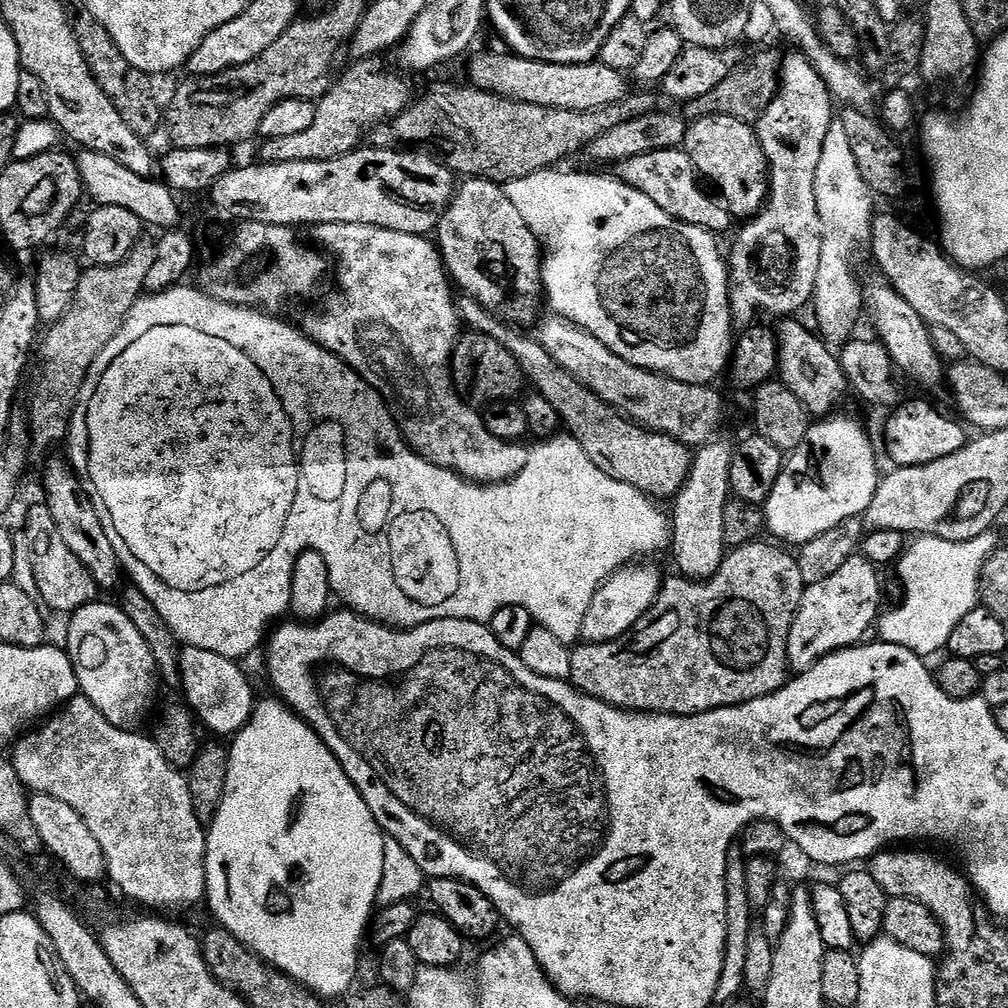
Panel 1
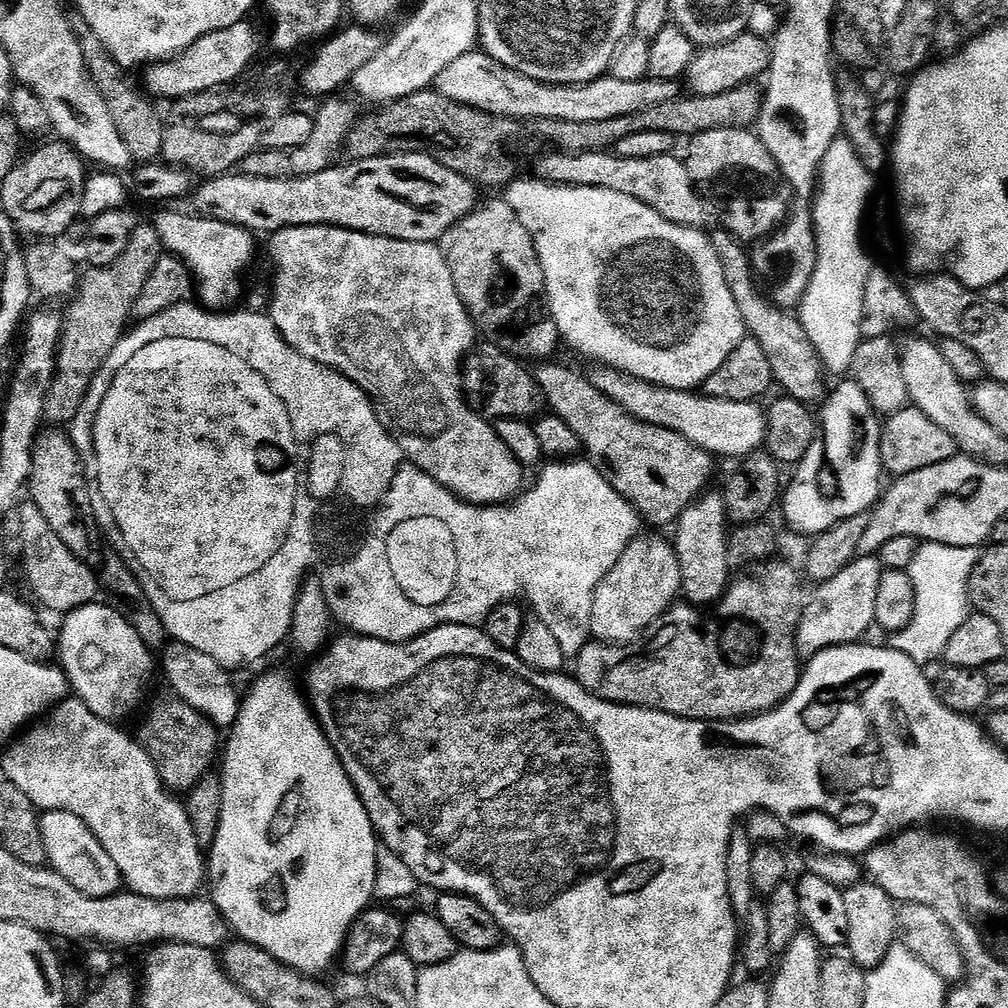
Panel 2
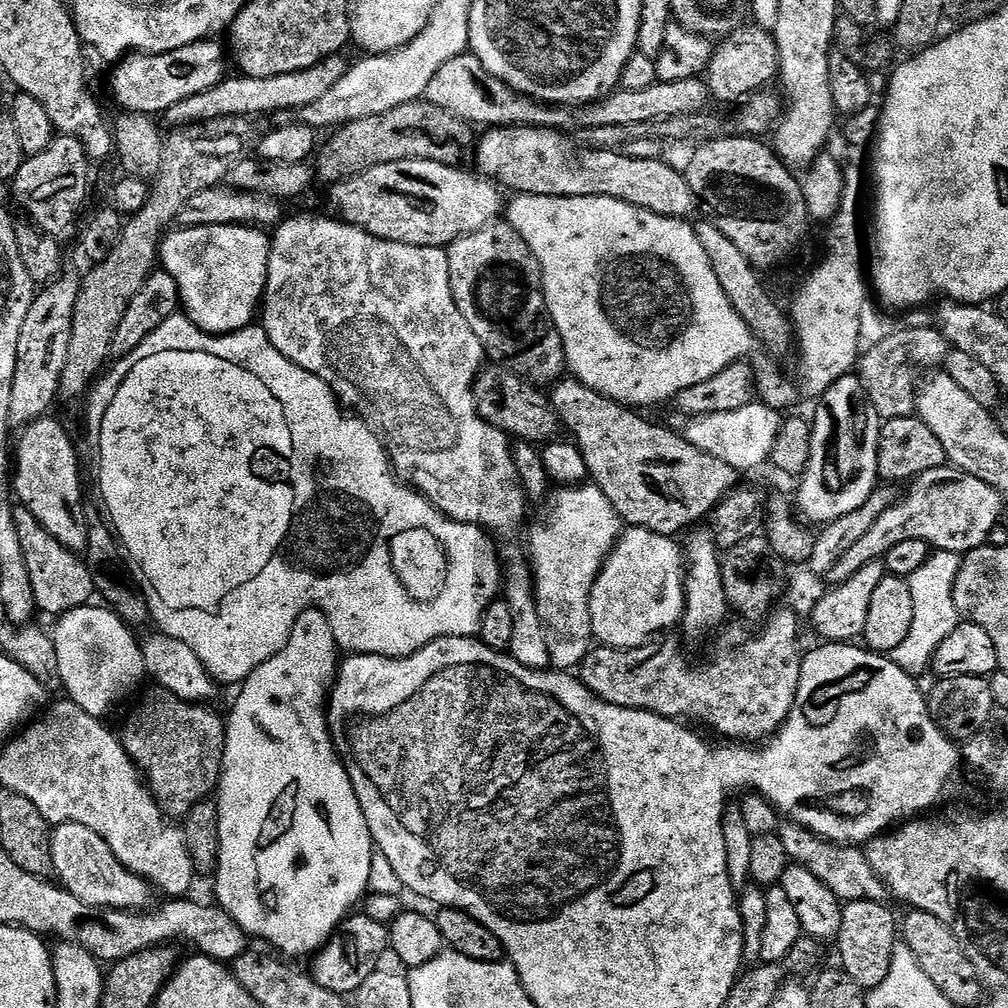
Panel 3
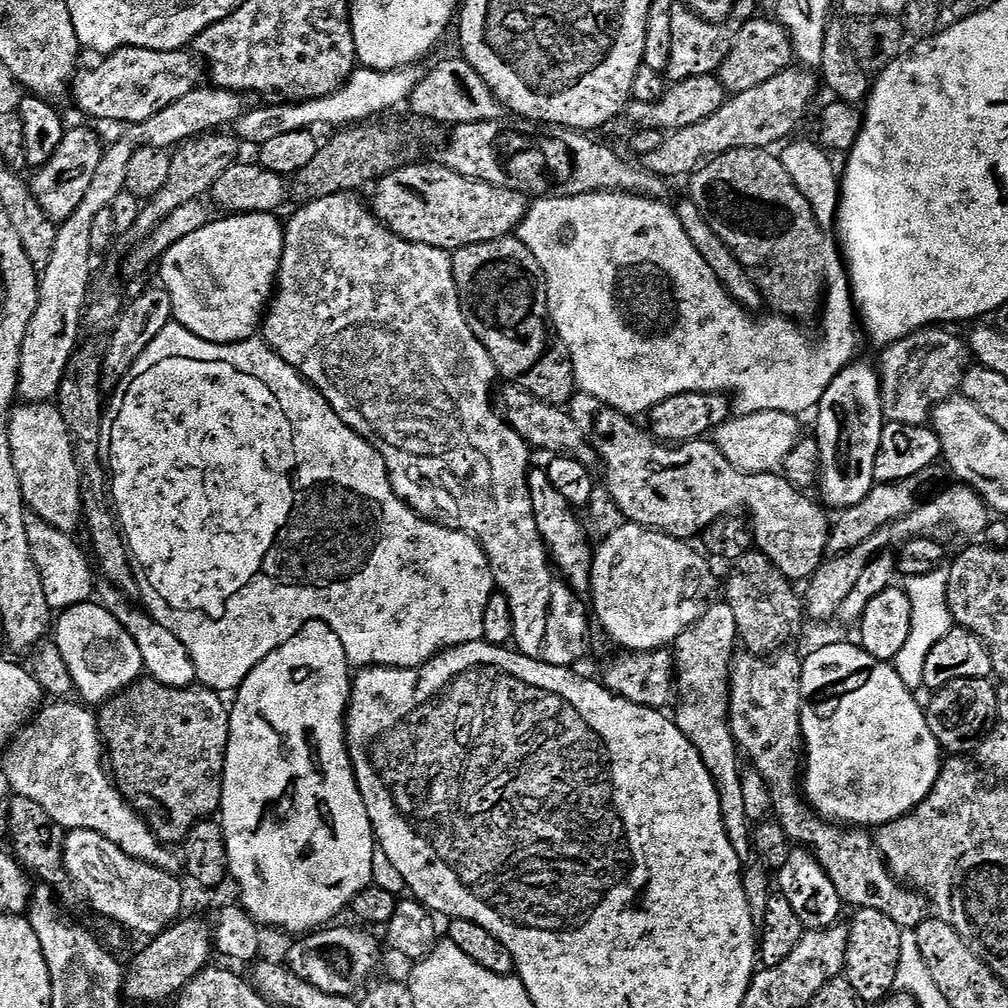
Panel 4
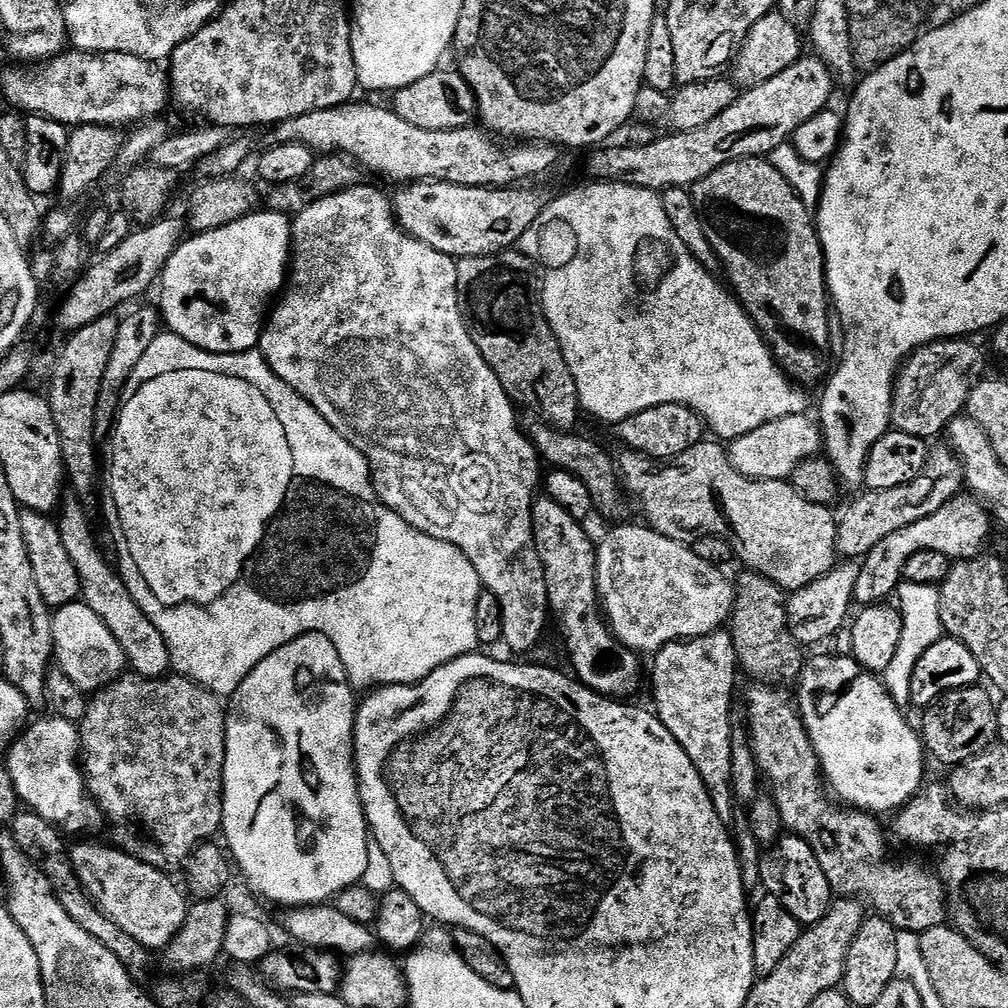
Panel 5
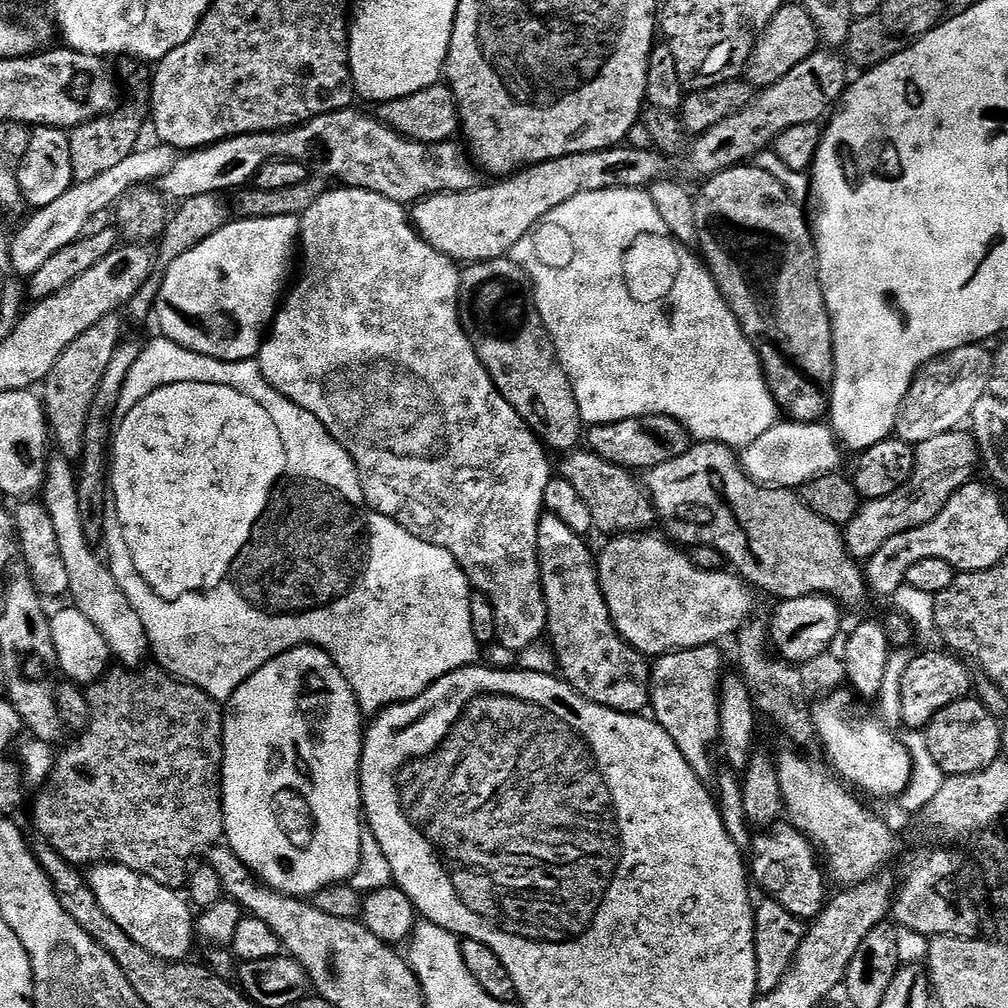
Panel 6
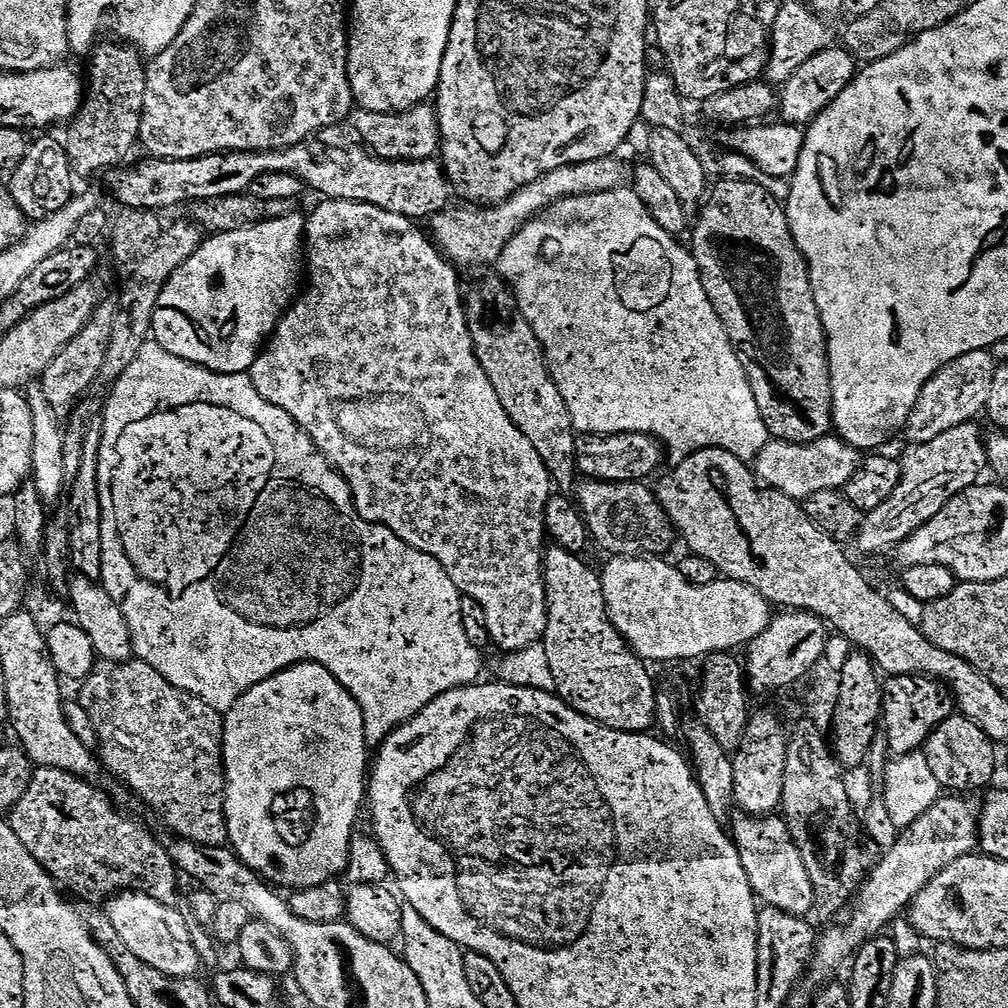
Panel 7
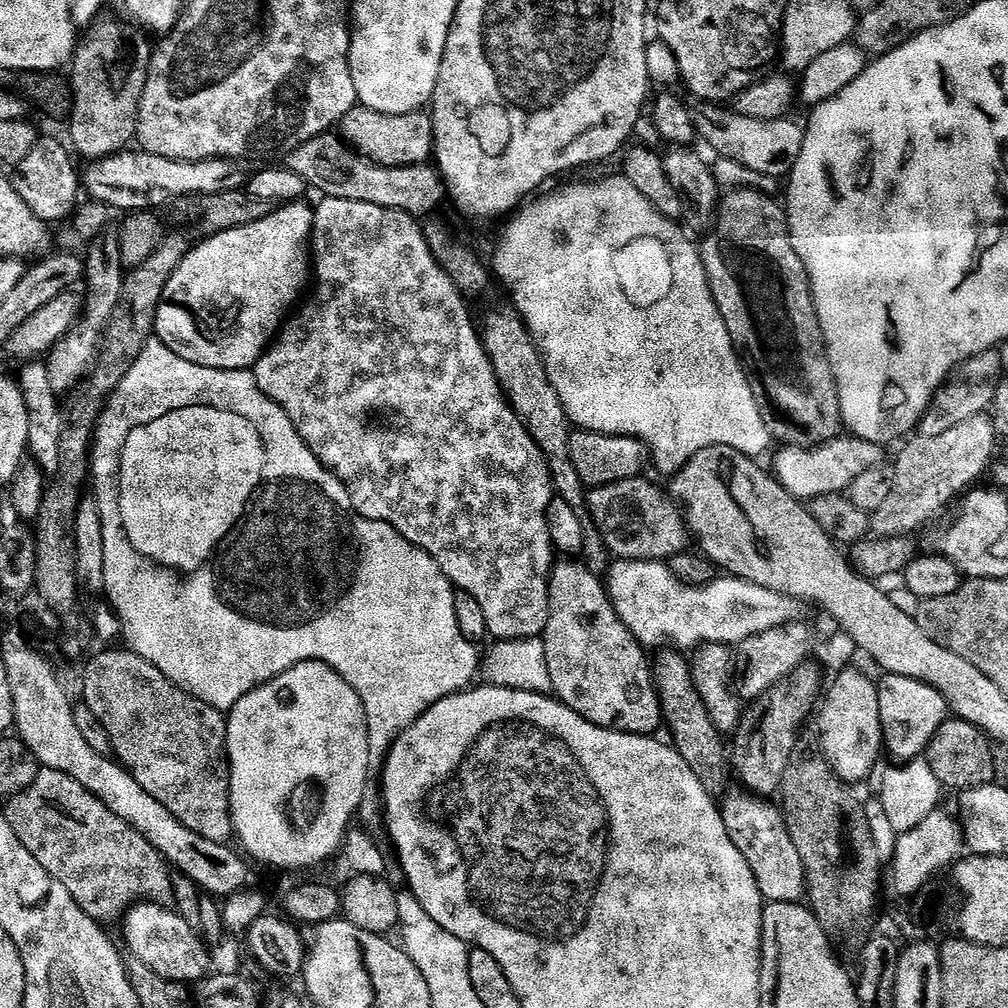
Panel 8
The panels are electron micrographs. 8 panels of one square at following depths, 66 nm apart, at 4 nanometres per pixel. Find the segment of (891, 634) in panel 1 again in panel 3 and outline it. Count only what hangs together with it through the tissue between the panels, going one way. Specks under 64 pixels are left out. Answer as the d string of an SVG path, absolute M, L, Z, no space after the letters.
M933 551L922 568L914 570L914 574L907 577L914 598L914 622L911 623L910 634L890 653L890 658L911 676L923 677L924 668L926 672L938 646L962 620L960 612L954 606L954 582L958 578L961 559L959 552Z

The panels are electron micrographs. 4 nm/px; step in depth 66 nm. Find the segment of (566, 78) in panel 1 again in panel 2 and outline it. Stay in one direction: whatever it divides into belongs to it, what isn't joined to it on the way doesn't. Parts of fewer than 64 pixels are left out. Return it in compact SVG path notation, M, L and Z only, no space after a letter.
M473 50L450 62L450 66L438 74L434 88L456 104L465 104L508 120L606 122L675 100L681 95L680 86L675 80L651 78L634 82L618 81L609 74L599 76L589 84L544 84L541 80L531 80L502 66L482 50Z

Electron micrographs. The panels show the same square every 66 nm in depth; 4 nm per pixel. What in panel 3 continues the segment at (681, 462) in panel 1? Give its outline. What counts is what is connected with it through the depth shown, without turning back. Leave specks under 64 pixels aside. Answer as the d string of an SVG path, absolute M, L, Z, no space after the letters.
M564 378L559 381L551 389L550 399L552 405L556 407L556 413L560 416L560 423L565 429L569 428L576 437L575 443L578 445L580 453L586 458L586 466L588 467L588 475L591 483L602 490L602 494L606 494L606 498L610 498L610 502L614 506L614 510L618 510L621 521L625 525L634 528L648 528L652 532L657 532L663 536L675 537L676 532L683 533L685 530L691 529L693 526L699 525L700 520L711 517L716 509L717 504L728 494L724 488L724 484L728 482L730 476L730 466L726 466L726 462L722 462L722 458L714 458L714 454L706 454L706 450L698 450L698 446L694 446L689 440L684 439L683 435L671 432L668 428L663 428L660 424L651 424L644 416L639 416L639 411L633 410L631 407L619 404L617 400L611 400L609 396L598 394L594 390L590 390L590 386L586 386L581 380L575 378Z

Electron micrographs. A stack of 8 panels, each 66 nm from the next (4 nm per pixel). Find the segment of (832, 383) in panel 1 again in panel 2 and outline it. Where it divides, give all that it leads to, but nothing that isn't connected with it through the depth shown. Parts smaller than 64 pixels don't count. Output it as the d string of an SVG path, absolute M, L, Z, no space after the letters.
M723 230L711 233L710 241L720 260L730 294L734 296L734 303L738 306L738 314L744 323L745 333L756 340L762 346L762 350L766 350L766 358L770 358L773 381L779 387L781 384L787 395L802 404L811 405L812 400L819 401L826 392L826 387L824 388L826 369L821 364L820 355L814 350L799 319L791 311L772 303L758 287L758 281L752 274L749 253L741 241Z

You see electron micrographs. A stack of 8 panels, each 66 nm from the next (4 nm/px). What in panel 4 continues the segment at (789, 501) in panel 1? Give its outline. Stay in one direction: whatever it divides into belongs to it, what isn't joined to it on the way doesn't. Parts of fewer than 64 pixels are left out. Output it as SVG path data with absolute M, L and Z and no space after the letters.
M860 363L849 364L842 374L838 374L838 378L834 378L834 382L830 382L815 413L814 439L820 451L818 493L821 496L819 499L829 509L843 510L858 506L858 502L870 494L874 483L874 458L878 454L878 442L886 421L877 369L873 365L871 368L868 364Z

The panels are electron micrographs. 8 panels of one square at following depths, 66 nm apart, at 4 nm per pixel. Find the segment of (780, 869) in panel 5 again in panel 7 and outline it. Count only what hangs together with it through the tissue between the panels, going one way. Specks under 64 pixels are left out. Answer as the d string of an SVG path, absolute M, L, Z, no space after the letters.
M743 810L733 811L730 835L736 849L740 851L752 891L765 905L798 914L808 914L808 911L814 908L810 874L806 870L806 862L802 862L802 854L783 815L753 815Z

